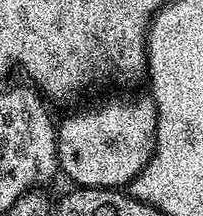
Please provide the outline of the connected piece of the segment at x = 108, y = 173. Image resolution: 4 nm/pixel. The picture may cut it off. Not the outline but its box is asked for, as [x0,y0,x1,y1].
[57,97,158,188]

